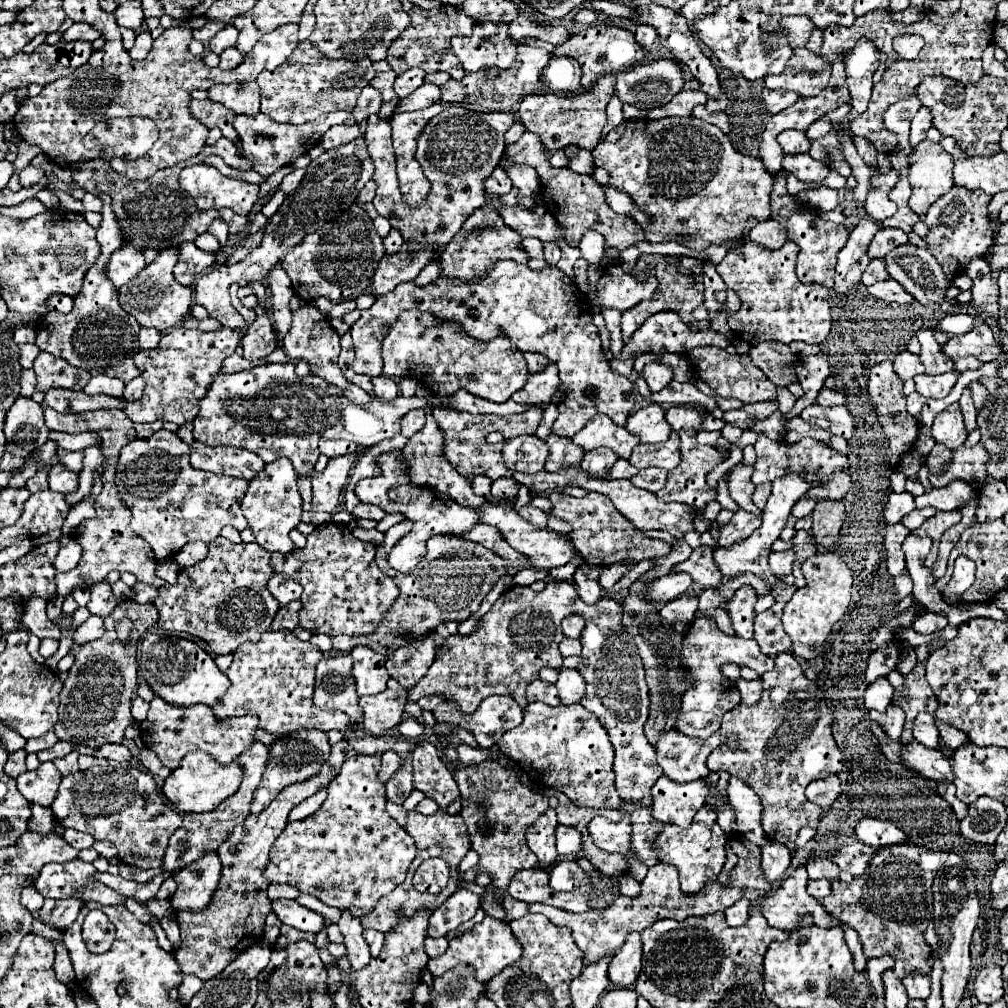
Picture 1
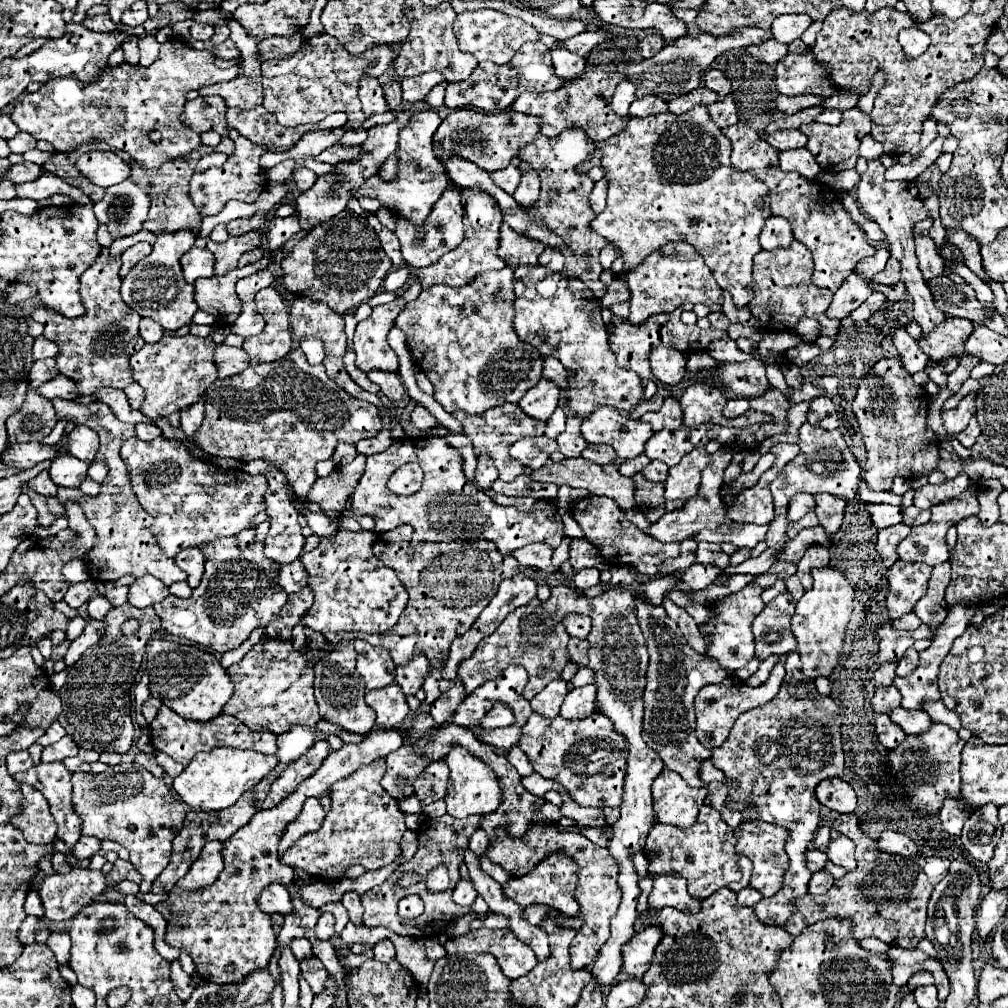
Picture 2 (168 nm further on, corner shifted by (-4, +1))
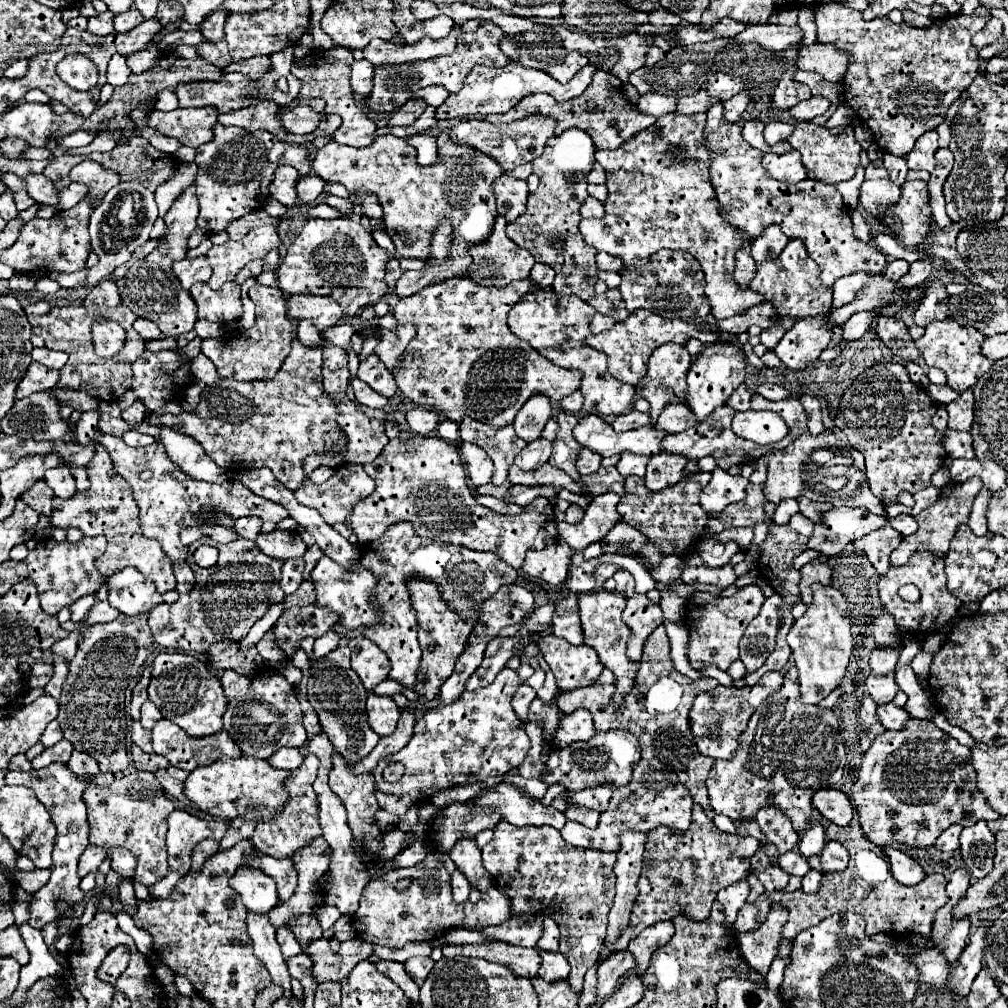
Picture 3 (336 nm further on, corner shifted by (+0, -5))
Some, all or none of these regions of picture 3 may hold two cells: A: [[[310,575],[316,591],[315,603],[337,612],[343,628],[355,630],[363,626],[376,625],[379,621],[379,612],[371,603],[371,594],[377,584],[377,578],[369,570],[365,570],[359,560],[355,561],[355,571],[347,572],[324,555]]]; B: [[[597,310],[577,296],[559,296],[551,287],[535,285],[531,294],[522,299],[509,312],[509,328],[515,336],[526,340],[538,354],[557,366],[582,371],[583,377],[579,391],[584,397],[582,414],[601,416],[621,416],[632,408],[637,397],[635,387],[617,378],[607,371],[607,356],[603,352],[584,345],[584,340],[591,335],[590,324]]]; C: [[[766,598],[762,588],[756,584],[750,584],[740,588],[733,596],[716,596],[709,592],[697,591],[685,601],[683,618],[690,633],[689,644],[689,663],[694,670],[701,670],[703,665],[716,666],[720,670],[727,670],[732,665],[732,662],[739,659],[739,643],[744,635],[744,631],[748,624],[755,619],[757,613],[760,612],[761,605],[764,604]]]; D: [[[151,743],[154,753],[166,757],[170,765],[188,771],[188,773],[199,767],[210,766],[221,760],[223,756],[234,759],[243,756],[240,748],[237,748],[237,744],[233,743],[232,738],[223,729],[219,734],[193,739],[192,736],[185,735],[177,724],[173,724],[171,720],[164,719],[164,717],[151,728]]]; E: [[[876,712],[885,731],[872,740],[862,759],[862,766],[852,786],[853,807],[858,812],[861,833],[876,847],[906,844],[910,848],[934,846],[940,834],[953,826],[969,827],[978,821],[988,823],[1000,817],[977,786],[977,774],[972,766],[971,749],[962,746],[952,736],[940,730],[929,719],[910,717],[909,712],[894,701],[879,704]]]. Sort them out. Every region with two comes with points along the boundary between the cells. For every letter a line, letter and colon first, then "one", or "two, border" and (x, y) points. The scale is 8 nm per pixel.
A: one
B: one
C: one
D: one
E: two, border (911, 717), (899, 729), (885, 729)

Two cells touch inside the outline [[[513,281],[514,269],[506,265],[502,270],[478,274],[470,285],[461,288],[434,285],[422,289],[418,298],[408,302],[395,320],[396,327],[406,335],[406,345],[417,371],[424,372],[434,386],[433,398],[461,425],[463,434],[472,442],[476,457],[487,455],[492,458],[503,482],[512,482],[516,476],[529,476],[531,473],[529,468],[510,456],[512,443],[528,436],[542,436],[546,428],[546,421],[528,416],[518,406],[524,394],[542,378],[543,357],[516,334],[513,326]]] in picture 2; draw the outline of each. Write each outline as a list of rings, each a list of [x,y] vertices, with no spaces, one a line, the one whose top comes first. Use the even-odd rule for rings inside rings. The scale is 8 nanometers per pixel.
[[[506,265],[502,270],[490,270],[478,274],[470,285],[462,286],[461,288],[434,285],[431,288],[422,289],[418,298],[412,300],[412,302],[408,302],[406,308],[398,314],[395,320],[395,325],[406,335],[406,345],[408,346],[408,350],[410,350],[412,359],[414,359],[414,365],[417,367],[417,371],[424,372],[426,377],[432,382],[432,385],[434,386],[433,398],[436,399],[436,402],[438,402],[446,412],[452,413],[456,410],[462,410],[465,414],[478,415],[489,410],[489,408],[502,406],[502,404],[518,404],[524,394],[526,394],[532,387],[536,386],[540,381],[540,378],[542,378],[543,357],[536,348],[532,347],[532,345],[528,345],[526,342],[520,340],[520,337],[516,334],[513,326],[513,318],[515,314],[513,309],[513,299],[515,299],[513,281],[514,269]]]
[[[513,403],[489,408],[489,410],[478,415],[465,414],[462,410],[456,410],[451,415],[461,425],[463,434],[472,442],[476,457],[487,455],[492,458],[498,469],[500,480],[503,482],[512,482],[516,476],[520,476],[521,474],[529,476],[531,473],[529,468],[514,460],[510,456],[509,448],[513,442],[520,440],[520,438],[544,435],[546,421],[536,420],[536,418],[528,416],[528,413],[523,408]]]

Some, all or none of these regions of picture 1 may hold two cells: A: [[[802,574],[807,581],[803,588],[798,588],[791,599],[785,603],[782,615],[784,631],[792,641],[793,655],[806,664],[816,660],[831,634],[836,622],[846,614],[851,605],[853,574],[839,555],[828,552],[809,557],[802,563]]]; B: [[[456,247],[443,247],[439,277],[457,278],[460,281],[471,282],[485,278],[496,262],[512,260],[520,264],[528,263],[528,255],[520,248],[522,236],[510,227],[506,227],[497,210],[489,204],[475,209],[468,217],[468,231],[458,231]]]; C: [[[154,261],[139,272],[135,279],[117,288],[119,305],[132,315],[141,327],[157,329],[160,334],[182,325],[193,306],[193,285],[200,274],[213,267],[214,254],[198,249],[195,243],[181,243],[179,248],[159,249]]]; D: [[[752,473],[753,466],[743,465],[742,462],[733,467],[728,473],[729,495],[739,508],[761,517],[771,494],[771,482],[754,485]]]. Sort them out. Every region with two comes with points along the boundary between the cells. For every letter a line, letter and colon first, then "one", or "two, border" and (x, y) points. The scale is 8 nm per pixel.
A: one
B: one
C: two, border (178, 248), (177, 260), (172, 274), (181, 284), (191, 287)
D: two, border (756, 485), (751, 494), (751, 500), (761, 511)

